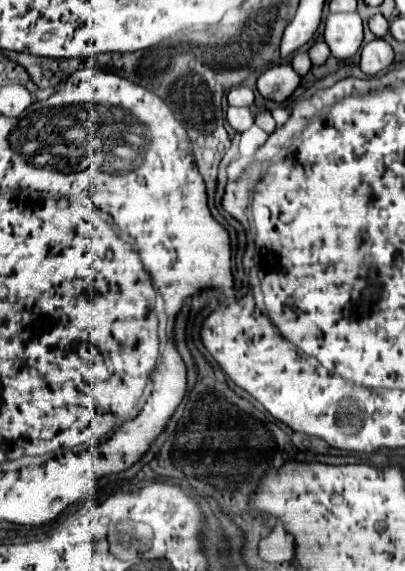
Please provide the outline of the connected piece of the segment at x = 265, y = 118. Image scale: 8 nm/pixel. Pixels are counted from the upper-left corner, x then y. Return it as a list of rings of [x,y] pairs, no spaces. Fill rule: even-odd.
[[[268,111],[256,115],[256,125],[258,125],[262,131],[266,131],[268,135],[274,133],[274,129],[276,129],[276,123],[274,123],[274,119],[272,119],[272,115],[270,115]]]

